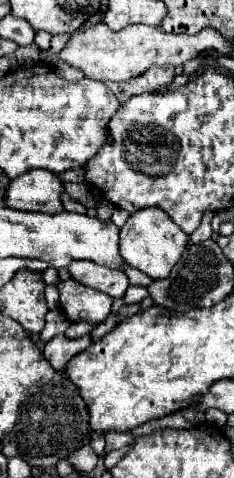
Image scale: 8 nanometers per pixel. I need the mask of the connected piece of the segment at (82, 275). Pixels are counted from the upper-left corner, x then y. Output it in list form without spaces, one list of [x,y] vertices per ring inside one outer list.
[[[72,262],[70,266],[70,272],[72,272],[72,278],[82,282],[84,286],[90,286],[90,288],[96,288],[104,294],[108,294],[110,298],[122,298],[126,288],[130,286],[128,282],[128,276],[122,274],[122,272],[114,272],[106,266],[100,266],[100,264],[94,264],[94,262]]]

